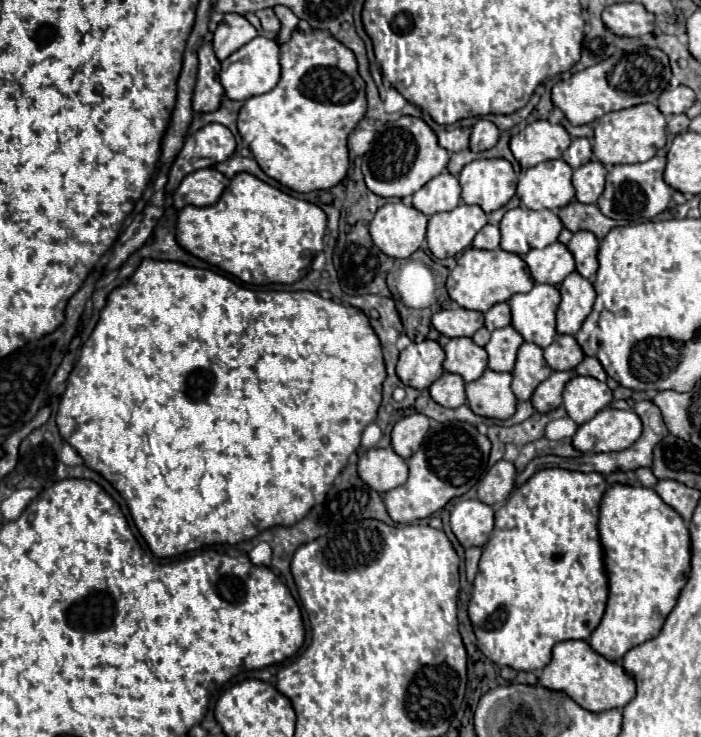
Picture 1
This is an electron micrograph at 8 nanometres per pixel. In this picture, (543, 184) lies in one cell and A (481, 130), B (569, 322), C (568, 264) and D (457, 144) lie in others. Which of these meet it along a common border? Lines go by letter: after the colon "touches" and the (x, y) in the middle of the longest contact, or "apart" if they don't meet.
A: apart
B: apart
C: apart
D: apart

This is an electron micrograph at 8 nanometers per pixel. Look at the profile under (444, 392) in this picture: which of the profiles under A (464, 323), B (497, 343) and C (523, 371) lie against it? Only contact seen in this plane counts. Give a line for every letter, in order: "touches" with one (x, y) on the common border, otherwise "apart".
A: apart
B: apart
C: apart

